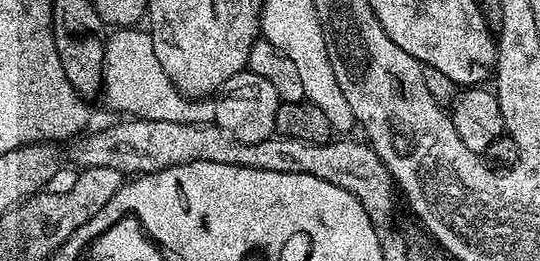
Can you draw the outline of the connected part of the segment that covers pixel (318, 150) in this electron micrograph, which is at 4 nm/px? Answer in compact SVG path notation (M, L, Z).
M135 116L124 121L128 122L106 126L103 130L98 130L95 134L87 133L78 140L83 142L75 141L73 161L82 168L116 168L123 176L151 174L185 162L232 164L264 172L296 172L328 180L328 184L336 184L336 188L352 192L352 196L356 196L356 200L364 204L371 222L379 228L385 228L394 218L394 177L388 172L380 156L376 156L376 152L365 141L331 140L312 144L308 140L271 136L256 144L246 144L244 140L236 140L236 136L224 132L224 128L216 124L168 123Z

